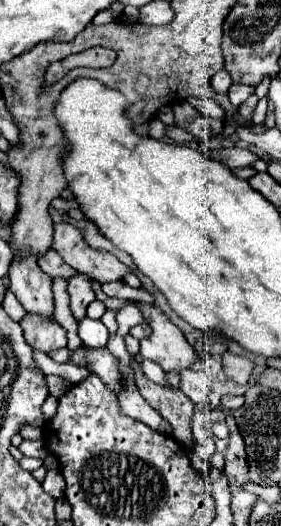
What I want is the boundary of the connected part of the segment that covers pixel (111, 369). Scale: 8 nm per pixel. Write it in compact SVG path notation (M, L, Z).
M90 348L88 354L88 370L92 374L98 374L104 378L108 386L112 386L114 392L120 392L120 370L118 370L118 360L106 350L106 348Z

